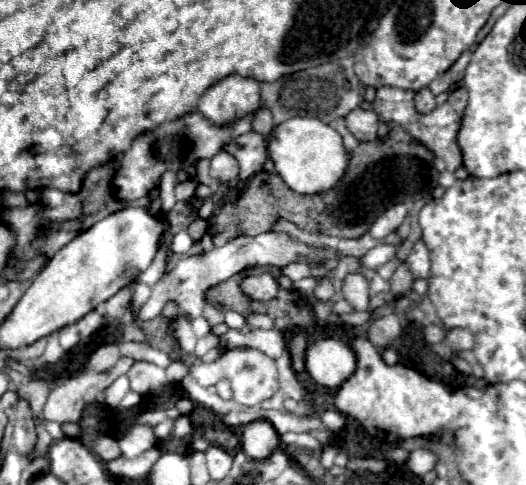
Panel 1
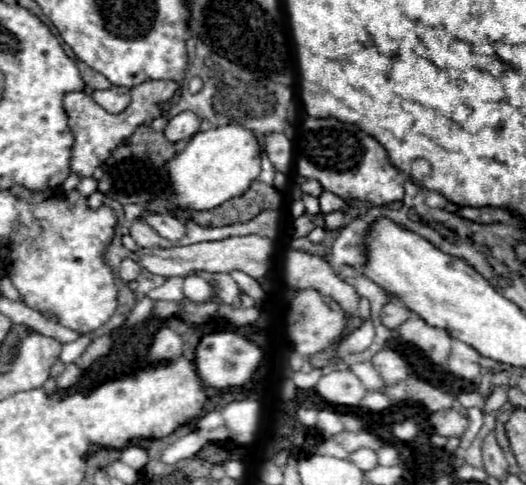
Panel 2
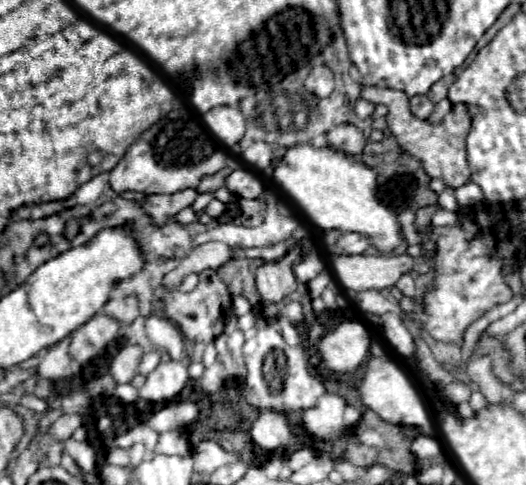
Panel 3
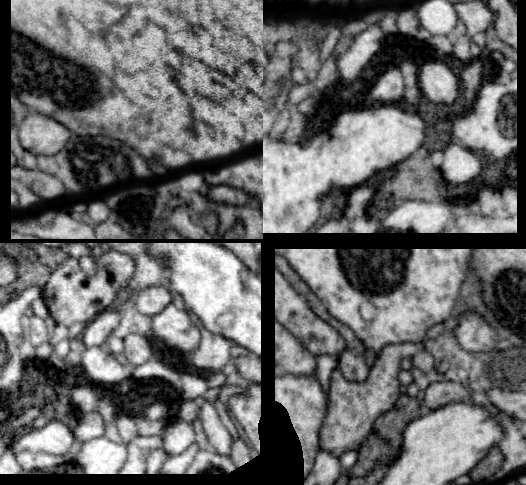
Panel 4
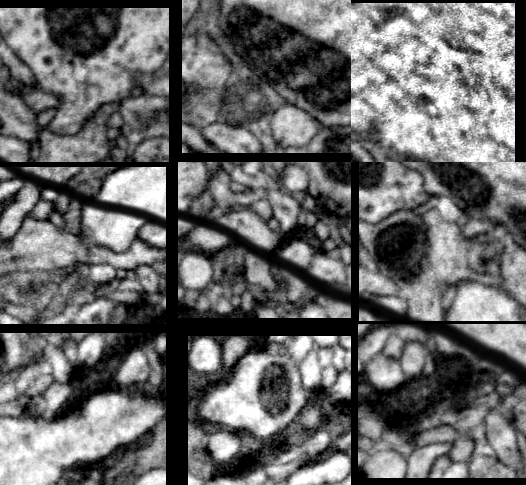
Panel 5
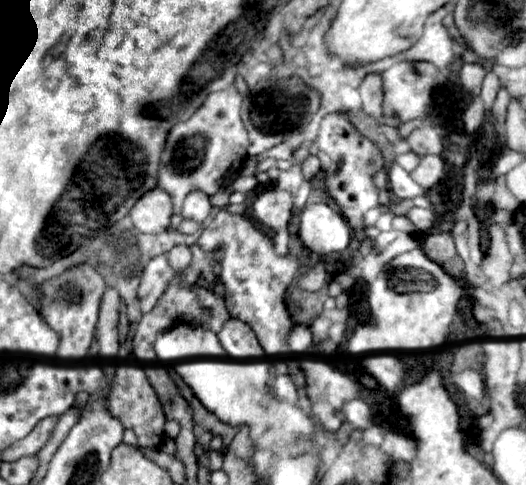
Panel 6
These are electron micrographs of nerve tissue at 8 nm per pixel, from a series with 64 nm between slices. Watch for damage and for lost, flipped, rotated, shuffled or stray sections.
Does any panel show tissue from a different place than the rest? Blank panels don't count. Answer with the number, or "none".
none

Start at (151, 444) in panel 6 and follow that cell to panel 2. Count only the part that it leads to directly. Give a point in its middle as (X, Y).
(98, 133)

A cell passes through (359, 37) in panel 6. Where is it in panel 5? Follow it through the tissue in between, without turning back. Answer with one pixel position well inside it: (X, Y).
(506, 343)

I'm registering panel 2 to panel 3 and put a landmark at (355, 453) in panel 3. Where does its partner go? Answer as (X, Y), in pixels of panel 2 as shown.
(203, 463)

